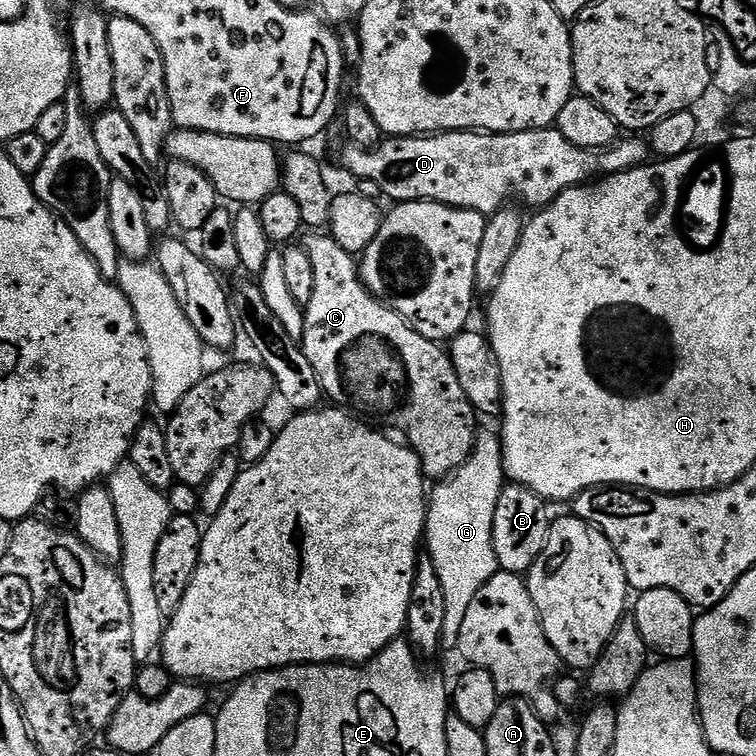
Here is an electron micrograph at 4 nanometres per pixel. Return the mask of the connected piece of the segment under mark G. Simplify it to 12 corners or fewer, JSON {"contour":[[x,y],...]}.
{"contour":[[481,431],[428,496],[427,547],[472,572],[498,571],[492,531],[505,483],[500,437]]}

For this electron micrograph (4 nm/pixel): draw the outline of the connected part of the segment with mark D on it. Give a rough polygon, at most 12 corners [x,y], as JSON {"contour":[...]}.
{"contour":[[555,126],[394,136],[340,156],[392,202],[532,210],[645,141],[601,152]]}

